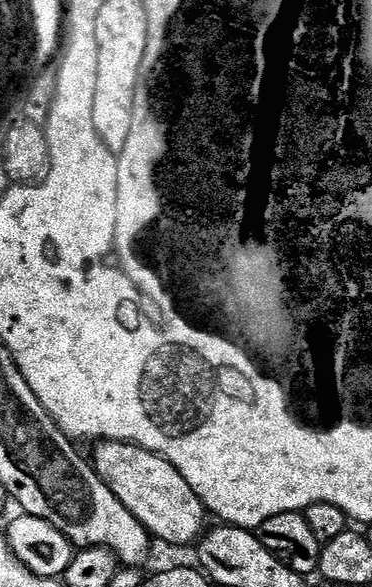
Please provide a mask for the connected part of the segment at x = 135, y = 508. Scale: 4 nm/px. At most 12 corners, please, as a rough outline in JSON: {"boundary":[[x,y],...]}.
{"boundary":[[100,440],[95,473],[152,538],[198,542],[201,499],[164,457]]}

